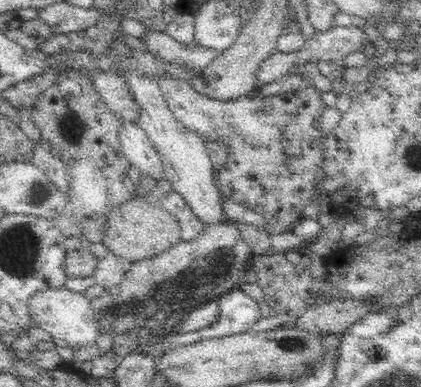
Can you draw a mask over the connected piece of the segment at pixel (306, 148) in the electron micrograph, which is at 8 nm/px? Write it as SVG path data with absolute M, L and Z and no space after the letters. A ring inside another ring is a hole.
M158 74L156 81L170 111L188 130L195 132L203 141L222 141L229 148L227 161L216 170L216 183L223 198L262 215L267 222L264 227L271 235L287 232L294 220L303 217L302 210L311 204L312 196L316 194L316 178L323 162L318 138L321 136L322 110L326 107L319 90L312 86L270 98L254 94L224 102L199 94L191 85L192 81L183 78Z

